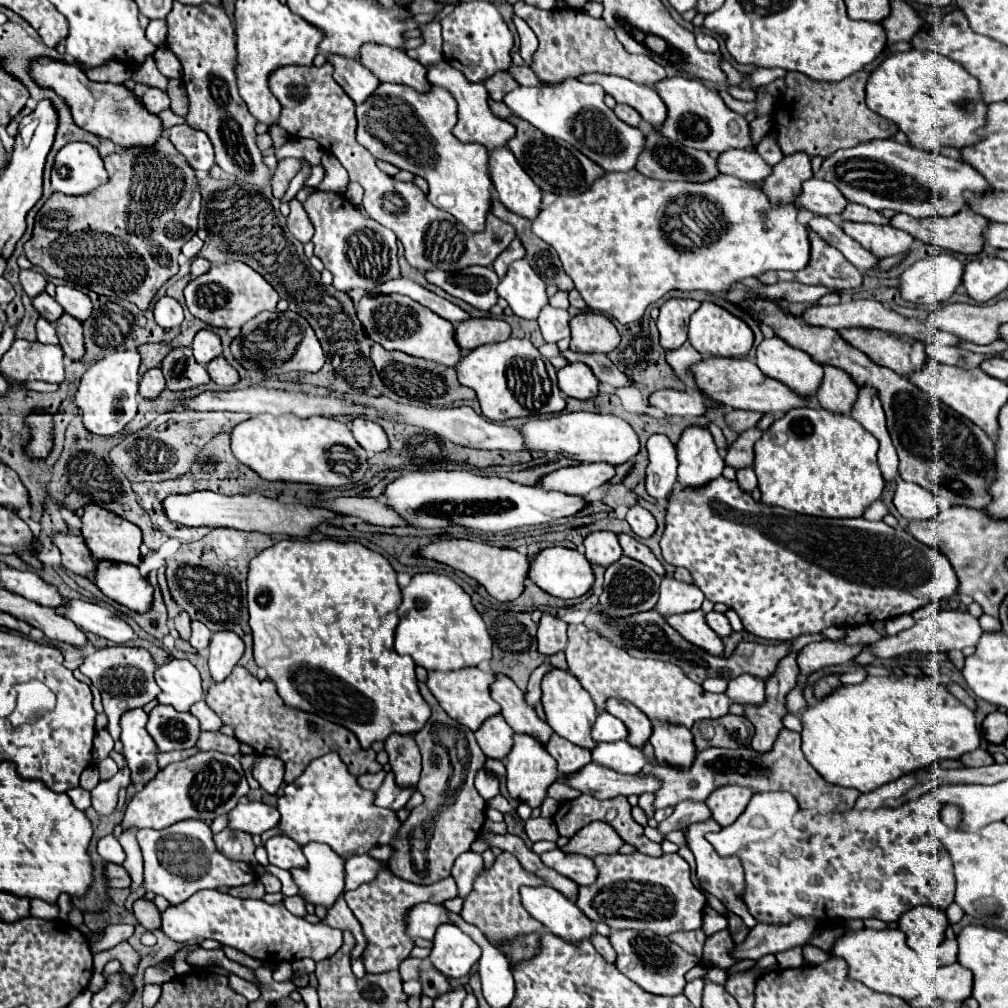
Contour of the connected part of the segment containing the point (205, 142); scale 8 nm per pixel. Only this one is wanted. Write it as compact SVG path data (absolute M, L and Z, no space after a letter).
M178 124L170 128L170 142L186 158L186 162L196 172L208 172L214 166L212 142L202 130L190 128L188 124Z

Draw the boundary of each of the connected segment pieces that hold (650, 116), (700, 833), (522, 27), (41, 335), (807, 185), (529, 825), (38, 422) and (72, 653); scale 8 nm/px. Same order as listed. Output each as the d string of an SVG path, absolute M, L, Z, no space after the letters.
M586 74L578 80L586 84L600 84L610 96L614 96L616 102L632 106L652 126L660 126L666 122L666 104L662 104L662 98L658 96L658 92L654 92L654 88L608 74Z
M708 818L706 822L692 824L692 826L688 826L688 830L686 830L688 848L690 848L690 850L694 852L694 856L696 856L696 866L698 866L698 868L696 868L696 874L698 874L700 886L702 886L706 892L710 892L712 896L716 896L730 912L738 914L748 928L754 928L756 920L754 920L754 916L750 916L746 904L744 904L744 900L742 900L742 892L744 892L744 886L746 886L746 878L744 878L744 868L742 868L742 864L740 864L740 858L738 858L738 856L730 856L730 858L718 856L716 850L714 850L714 846L704 838L704 832L712 832L712 830L718 830L718 828L720 828L720 826L718 826L712 818Z
M512 16L512 22L514 22L514 26L516 26L516 30L518 30L518 36L520 36L520 54L522 54L524 62L530 64L532 54L534 54L534 50L536 50L536 46L538 46L538 40L536 40L534 32L528 28L528 24L522 22L522 18Z
M42 316L36 322L36 332L38 332L38 340L40 342L44 342L44 344L58 344L54 324L48 324L48 320L42 320Z
M810 178L802 184L802 192L796 196L796 204L814 214L832 216L840 214L848 200L838 192L834 184L820 178Z
M530 818L526 822L526 834L532 842L538 842L538 840L558 840L558 830L554 828L554 822L548 820L548 818Z
M36 412L26 422L32 428L32 442L26 446L26 452L34 458L44 458L52 448L52 420L48 414Z
M89 642L83 649L74 649L66 651L64 653L64 666L71 671L79 668L84 659L90 654L91 651L95 651L95 647Z

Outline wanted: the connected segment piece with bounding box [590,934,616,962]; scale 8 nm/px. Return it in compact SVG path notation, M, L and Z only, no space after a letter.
M594 934L594 940L590 940L592 944L594 944L594 948L608 960L608 962L614 962L614 958L616 958L616 952L612 950L612 946L610 946L610 942L606 940L606 936L600 936L600 934Z

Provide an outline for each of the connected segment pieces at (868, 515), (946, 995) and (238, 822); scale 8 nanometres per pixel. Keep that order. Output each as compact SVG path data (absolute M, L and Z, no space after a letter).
M876 500L876 502L872 502L872 504L866 508L864 518L866 518L866 520L882 520L886 514L888 514L888 510L886 510L886 506L882 504L882 500Z
M958 962L942 966L936 976L934 996L942 1002L962 1002L972 994L972 972Z
M240 802L228 814L228 828L248 834L264 834L266 830L274 828L278 820L280 814L274 806L268 806L264 802Z

